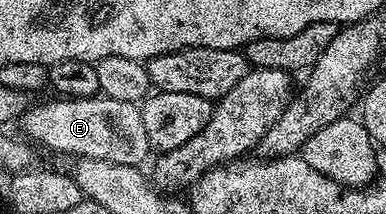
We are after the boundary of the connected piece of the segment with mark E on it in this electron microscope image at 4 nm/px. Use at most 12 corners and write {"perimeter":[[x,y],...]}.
{"perimeter":[[101,94],[31,103],[17,127],[69,158],[145,165],[142,110]]}

